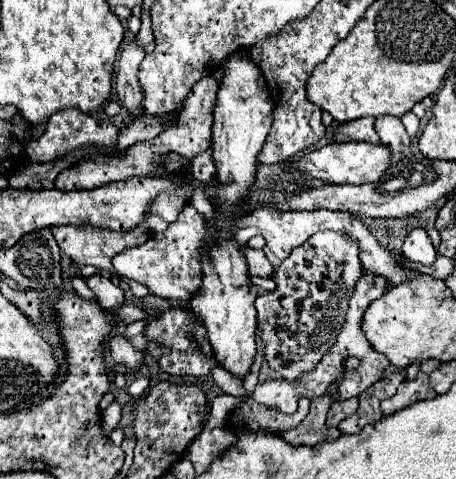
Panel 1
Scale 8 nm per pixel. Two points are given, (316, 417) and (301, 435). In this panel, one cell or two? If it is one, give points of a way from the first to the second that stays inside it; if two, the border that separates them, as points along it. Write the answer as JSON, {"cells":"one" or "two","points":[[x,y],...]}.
{"cells":"one","points":[[310,427]]}

